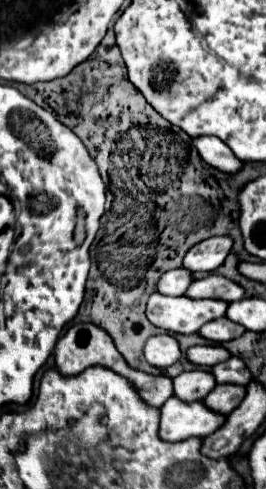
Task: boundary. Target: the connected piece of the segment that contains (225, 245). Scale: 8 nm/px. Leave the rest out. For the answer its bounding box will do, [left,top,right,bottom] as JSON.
[182,236,232,272]

